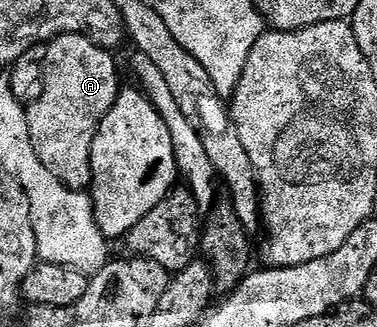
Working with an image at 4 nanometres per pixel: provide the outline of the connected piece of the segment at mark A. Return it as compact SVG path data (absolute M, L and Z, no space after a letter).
M66 34L51 41L46 47L44 63L44 85L42 98L27 105L28 125L30 126L30 142L34 146L34 154L42 158L42 166L58 178L70 190L83 192L92 187L92 147L98 134L98 126L106 114L110 114L110 106L120 96L122 83L116 73L116 60L111 51L98 46L90 38L78 34Z

